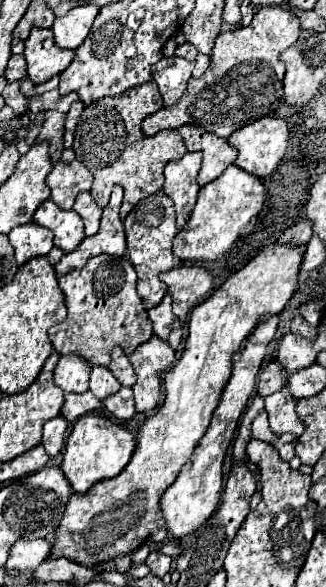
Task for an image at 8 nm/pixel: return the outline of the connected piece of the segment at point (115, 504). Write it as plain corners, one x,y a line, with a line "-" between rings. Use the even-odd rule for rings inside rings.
267,246
263,248
247,266
227,278
227,282
215,290
205,302
197,304
189,316
189,334
185,340
185,348
181,358
175,362
171,370
167,370
163,388
165,400
159,410
145,420
137,434
137,446
129,460
129,464
115,478
95,482
87,494
73,494
67,502
67,510
55,530
55,540
49,558
65,556
67,560
79,562
83,566
93,566
99,562
113,560
117,556
129,554
139,548
153,530
163,526
163,516
159,510
159,498
167,490
167,486
177,478
181,466
191,458
197,442
209,428
213,410
217,408
219,396
227,378
231,376
231,356
239,350
241,342
253,332
257,322
263,316
279,314
287,300
293,296
297,288
297,272
303,258
303,246

